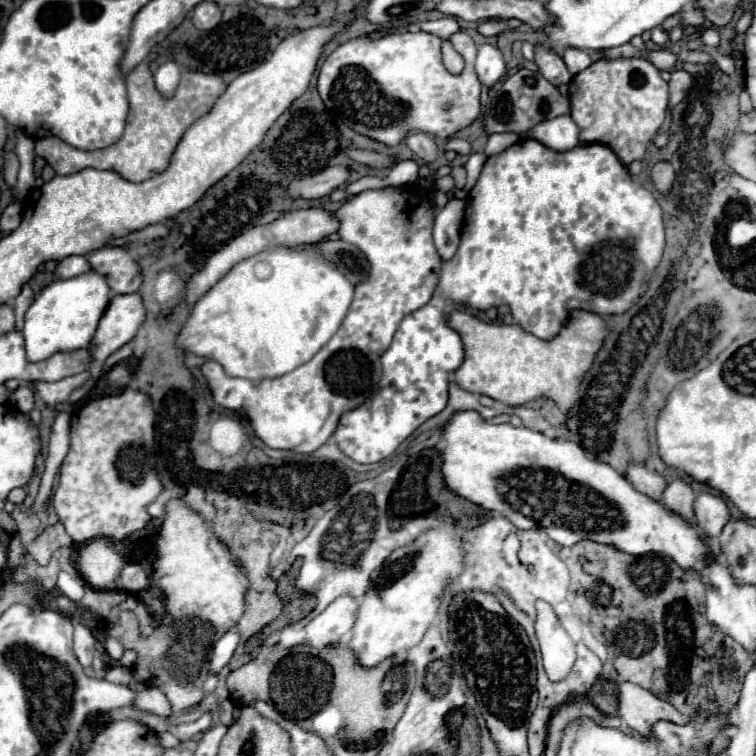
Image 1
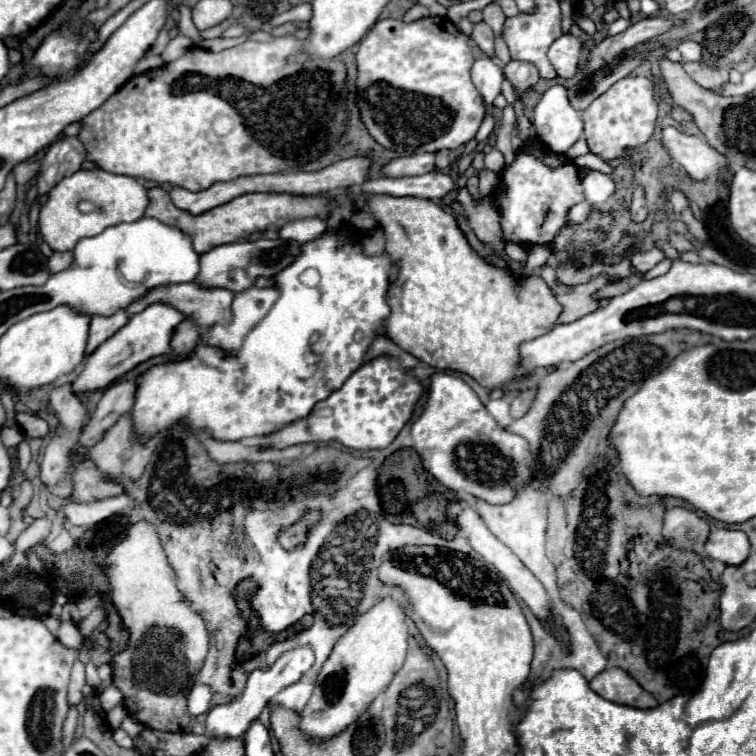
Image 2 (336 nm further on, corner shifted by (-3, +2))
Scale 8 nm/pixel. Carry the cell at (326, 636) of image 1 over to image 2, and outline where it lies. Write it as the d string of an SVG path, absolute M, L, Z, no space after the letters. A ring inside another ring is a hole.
M296 648L286 652L284 656L280 656L268 670L254 670L248 676L246 688L242 692L242 696L238 696L236 700L216 706L214 710L208 712L208 720L206 720L206 736L210 738L218 738L218 740L226 740L226 738L240 738L242 732L246 732L246 724L250 724L250 720L256 720L260 716L260 712L264 710L264 706L268 702L272 702L272 698L286 688L288 684L296 682L314 662L314 654L310 648Z

